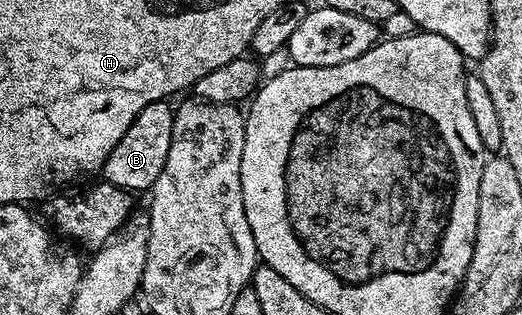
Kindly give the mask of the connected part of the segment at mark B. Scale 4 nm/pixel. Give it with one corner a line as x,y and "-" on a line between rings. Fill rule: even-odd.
162,99
153,105
145,105
145,109
141,109
141,113
133,117
129,129
125,129
121,141
113,145
109,157
101,168
102,178
128,193
150,192
157,177
161,177
161,169
165,169
165,161
169,157
169,145
173,141
174,120
175,107
168,100

